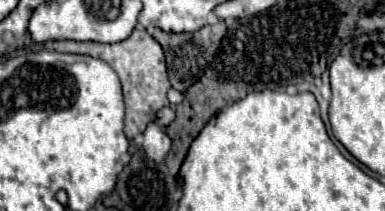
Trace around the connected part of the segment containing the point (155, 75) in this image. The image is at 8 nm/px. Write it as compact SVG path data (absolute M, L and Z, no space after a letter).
M135 29L131 37L127 37L121 43L105 45L105 43L81 43L81 41L53 41L49 43L51 49L59 53L81 53L89 57L97 57L107 61L113 71L119 75L121 85L123 85L123 97L125 97L125 135L129 139L139 137L145 127L155 121L155 115L161 107L169 105L167 91L171 89L169 77L167 77L167 67L165 67L165 55L161 45L145 31L145 29Z

